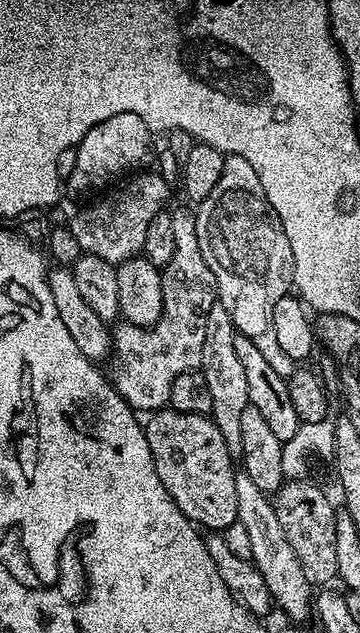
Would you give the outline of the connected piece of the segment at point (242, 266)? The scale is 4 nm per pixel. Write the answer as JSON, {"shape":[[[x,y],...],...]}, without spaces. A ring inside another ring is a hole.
{"shape":[[[227,155],[224,170],[220,173],[220,182],[216,182],[216,190],[208,194],[208,198],[197,201],[196,238],[200,242],[200,254],[204,254],[204,262],[208,262],[208,270],[216,274],[218,287],[218,303],[231,316],[237,335],[249,338],[258,347],[260,354],[276,370],[276,374],[289,378],[296,369],[296,362],[280,350],[276,343],[276,333],[272,326],[272,310],[280,298],[291,295],[294,288],[294,263],[292,262],[292,246],[288,246],[288,234],[284,234],[284,226],[280,218],[272,210],[268,198],[264,194],[264,186],[260,186],[260,178],[251,164],[239,156]]]}

